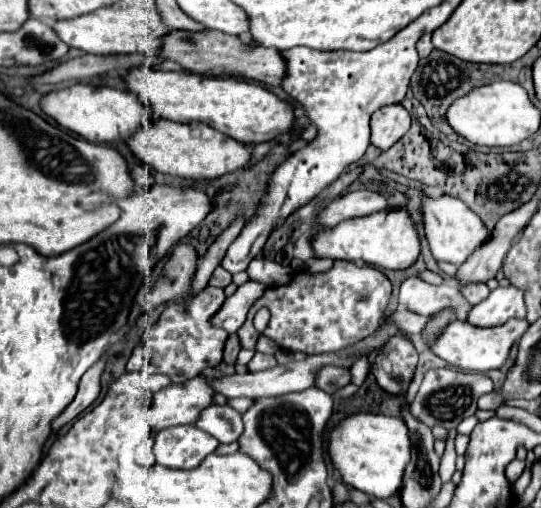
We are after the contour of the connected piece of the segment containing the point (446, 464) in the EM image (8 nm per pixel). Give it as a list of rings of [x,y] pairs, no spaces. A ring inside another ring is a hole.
[[[451,430],[449,432],[449,440],[447,440],[447,448],[445,448],[445,454],[443,454],[443,458],[441,458],[441,470],[439,470],[439,474],[441,474],[441,480],[443,482],[447,482],[447,480],[451,480],[451,476],[453,476],[453,472],[455,472],[455,446],[453,446],[453,438],[455,438],[455,430]]]

